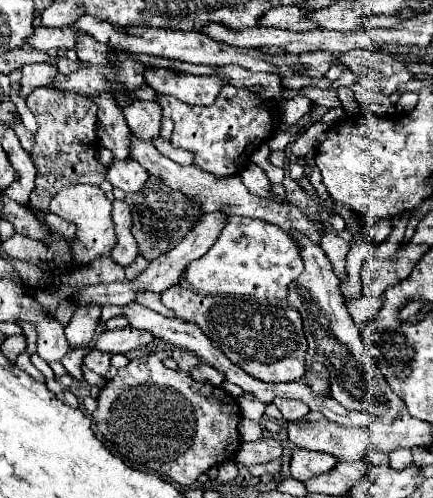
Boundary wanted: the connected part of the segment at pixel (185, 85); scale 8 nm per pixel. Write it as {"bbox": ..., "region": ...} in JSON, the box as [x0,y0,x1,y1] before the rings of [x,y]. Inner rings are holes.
{"bbox":[147,68,223,106],"region":[[[159,68],[147,70],[147,84],[157,94],[169,94],[193,106],[209,106],[215,102],[215,94],[219,94],[223,80],[219,76],[171,74]]]}

